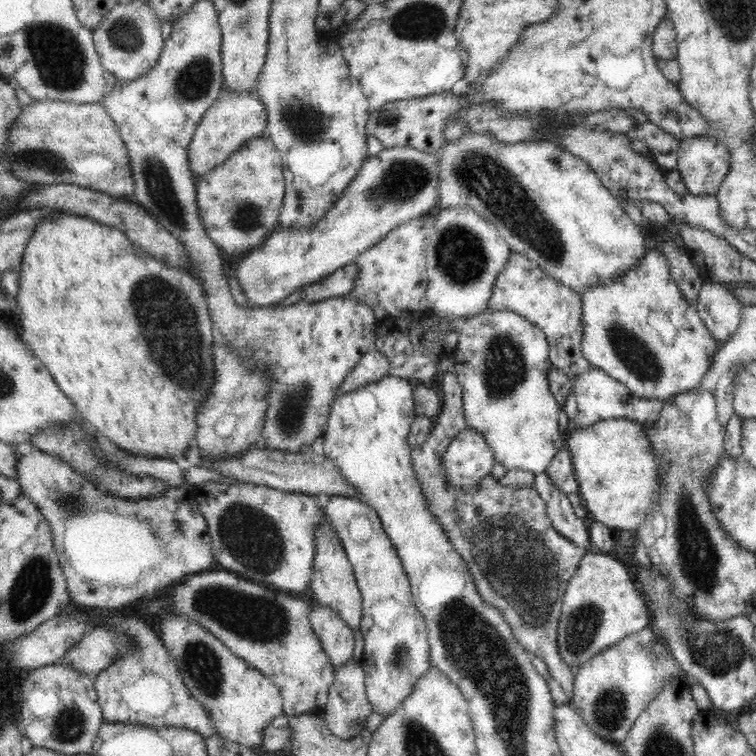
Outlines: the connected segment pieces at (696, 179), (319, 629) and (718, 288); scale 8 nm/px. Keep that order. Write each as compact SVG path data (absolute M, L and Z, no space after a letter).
M710 136L679 140L677 169L692 195L714 195L730 172L730 151Z
M316 604L310 610L310 622L334 667L353 658L353 630L331 608Z
M707 281L699 290L696 306L700 319L720 346L736 333L745 307L728 285Z

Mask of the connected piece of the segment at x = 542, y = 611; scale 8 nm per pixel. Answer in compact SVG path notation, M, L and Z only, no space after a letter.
M445 354L441 361L438 371L443 375L442 406L426 442L411 450L415 478L430 512L467 564L471 582L484 602L502 613L516 639L531 656L544 660L551 676L562 686L571 702L575 668L568 665L558 651L558 622L566 588L588 550L562 537L553 528L546 501L534 486L503 486L492 475L485 476L475 487L452 487L448 483L448 477L442 471L442 456L467 426L462 387L452 354Z

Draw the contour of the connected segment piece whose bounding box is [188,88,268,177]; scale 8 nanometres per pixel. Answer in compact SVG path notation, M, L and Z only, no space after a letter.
M255 88L244 94L231 94L218 99L210 106L202 116L202 120L196 126L196 132L188 148L188 161L194 176L206 174L216 166L220 166L224 160L240 149L250 138L256 138L267 133L268 113L266 107L256 93Z

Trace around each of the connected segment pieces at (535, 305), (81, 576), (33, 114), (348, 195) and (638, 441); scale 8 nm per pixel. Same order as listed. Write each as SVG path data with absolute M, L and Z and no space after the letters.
M510 252L506 266L500 270L494 282L490 300L488 311L510 310L538 325L547 337L553 366L562 370L568 377L576 378L578 374L591 370L588 359L582 355L585 323L580 293L560 284L535 262L528 260L525 254Z
M32 449L28 454L18 454L18 476L16 476L16 480L20 483L21 492L30 497L32 502L40 507L42 515L50 523L50 528L52 528L53 532L53 545L62 565L69 595L71 596L72 604L78 607L100 611L104 608L122 608L122 606L128 606L128 604L136 604L140 598L157 594L160 590L164 590L166 586L176 584L176 582L180 582L188 575L208 571L208 568L212 566L212 562L215 560L208 523L198 506L195 486L190 486L186 483L180 487L166 490L160 496L156 494L156 496L150 496L150 498L144 499L138 498L138 500L134 500L133 498L120 498L119 496L112 496L100 490L87 476L84 476L75 468L60 460L59 456L36 449Z
M33 101L22 106L8 136L6 167L26 186L75 184L113 197L134 194L134 175L120 129L100 103Z
M405 146L383 149L376 156L368 156L365 164L358 170L354 180L330 204L324 218L310 228L275 229L260 244L258 249L252 249L246 258L242 259L236 270L238 282L241 285L250 306L270 307L278 305L290 296L292 292L303 288L306 284L318 282L342 268L382 240L396 226L404 224L412 218L427 216L438 204L438 188L440 188L440 165L434 154Z
M610 418L588 426L569 430L564 441L572 457L574 472L579 486L579 496L595 520L610 527L625 531L636 530L644 521L650 507L659 495L659 468L650 439L645 432L646 425L626 418Z

